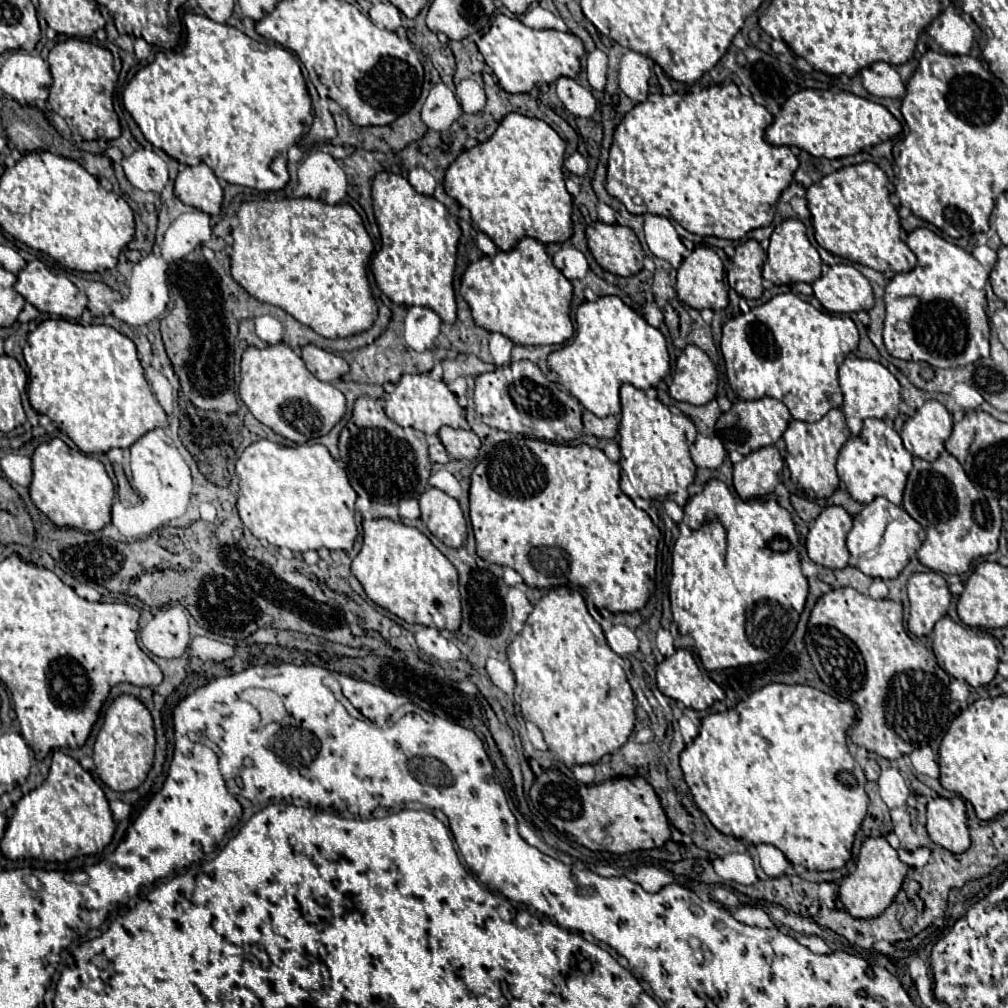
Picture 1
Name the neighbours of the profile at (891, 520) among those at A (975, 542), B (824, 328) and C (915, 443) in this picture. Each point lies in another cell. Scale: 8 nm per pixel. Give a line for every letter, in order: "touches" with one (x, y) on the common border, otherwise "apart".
A: touches (918, 523)
B: apart
C: apart

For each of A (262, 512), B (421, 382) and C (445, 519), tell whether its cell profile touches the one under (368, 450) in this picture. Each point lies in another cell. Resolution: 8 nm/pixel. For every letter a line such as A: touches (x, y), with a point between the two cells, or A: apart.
A: touches (347, 477)
B: touches (398, 423)
C: touches (423, 491)

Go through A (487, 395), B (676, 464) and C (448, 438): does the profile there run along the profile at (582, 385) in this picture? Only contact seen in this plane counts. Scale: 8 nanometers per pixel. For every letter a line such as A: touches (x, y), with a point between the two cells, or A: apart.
A: touches (570, 393)
B: touches (619, 393)
C: apart

